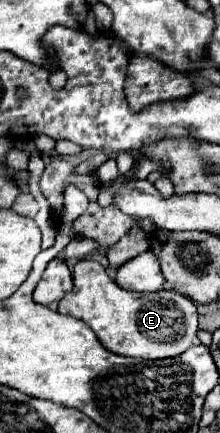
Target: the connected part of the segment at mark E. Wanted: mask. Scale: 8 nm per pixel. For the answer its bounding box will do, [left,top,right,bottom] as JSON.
[59,259,201,359]

